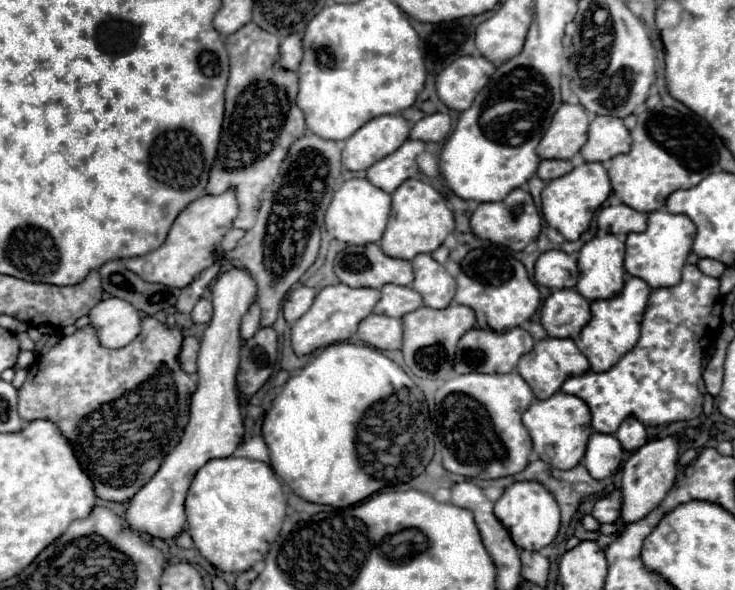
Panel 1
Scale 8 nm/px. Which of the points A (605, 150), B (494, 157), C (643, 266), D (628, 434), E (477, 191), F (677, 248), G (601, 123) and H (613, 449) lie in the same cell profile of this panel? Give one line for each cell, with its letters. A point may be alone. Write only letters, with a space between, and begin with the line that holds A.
A G
B E
C F
D
H

